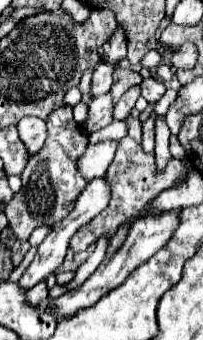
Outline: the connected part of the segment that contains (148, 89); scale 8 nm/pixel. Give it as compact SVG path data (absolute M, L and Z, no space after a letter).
M156 78L142 80L140 88L142 88L142 96L144 96L148 102L158 102L158 100L164 96L164 92L166 92L166 86L164 86L160 80L156 80Z

